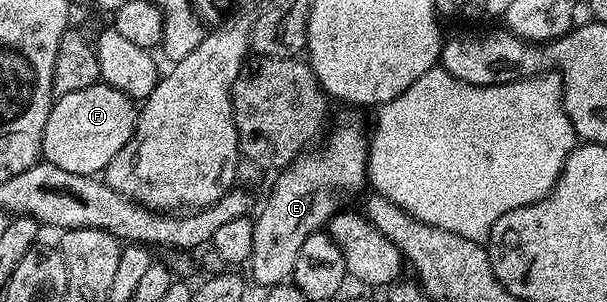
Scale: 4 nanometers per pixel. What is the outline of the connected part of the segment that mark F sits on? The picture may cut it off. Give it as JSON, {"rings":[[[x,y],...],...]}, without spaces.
{"rings":[[[103,82],[59,97],[46,118],[46,130],[42,134],[40,147],[43,159],[58,166],[58,170],[70,170],[70,174],[96,176],[103,173],[118,150],[130,142],[136,129],[137,111],[137,101]]]}

